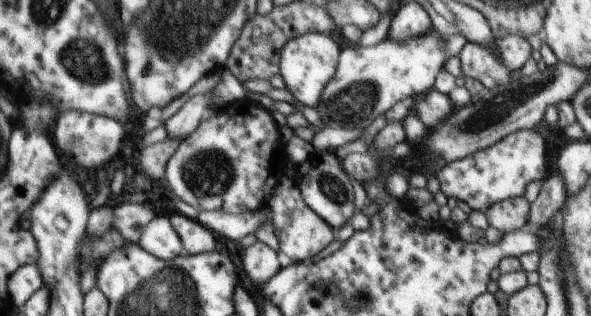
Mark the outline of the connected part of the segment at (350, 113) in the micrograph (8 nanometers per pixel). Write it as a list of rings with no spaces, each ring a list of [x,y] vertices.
[[[434,28],[425,35],[401,43],[385,38],[374,46],[350,46],[341,50],[334,76],[323,88],[315,107],[326,127],[365,129],[399,100],[408,96],[414,98],[434,88],[438,71],[446,61],[444,44]]]

